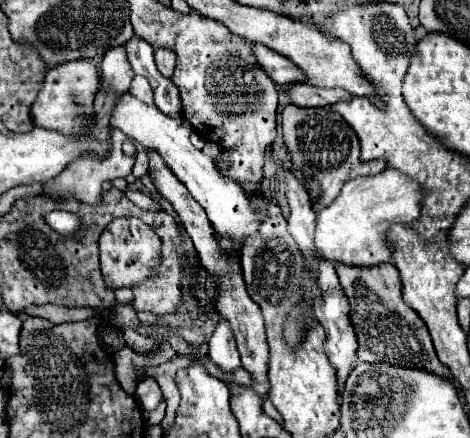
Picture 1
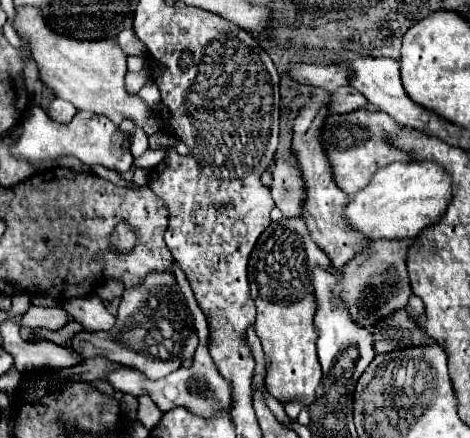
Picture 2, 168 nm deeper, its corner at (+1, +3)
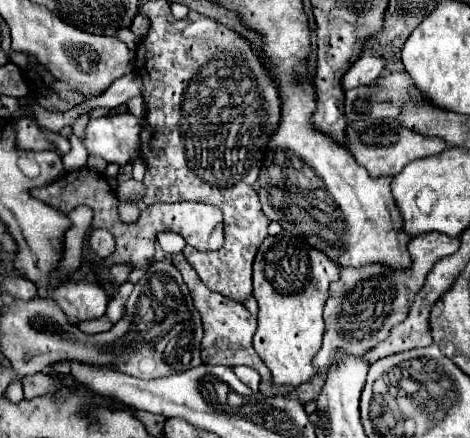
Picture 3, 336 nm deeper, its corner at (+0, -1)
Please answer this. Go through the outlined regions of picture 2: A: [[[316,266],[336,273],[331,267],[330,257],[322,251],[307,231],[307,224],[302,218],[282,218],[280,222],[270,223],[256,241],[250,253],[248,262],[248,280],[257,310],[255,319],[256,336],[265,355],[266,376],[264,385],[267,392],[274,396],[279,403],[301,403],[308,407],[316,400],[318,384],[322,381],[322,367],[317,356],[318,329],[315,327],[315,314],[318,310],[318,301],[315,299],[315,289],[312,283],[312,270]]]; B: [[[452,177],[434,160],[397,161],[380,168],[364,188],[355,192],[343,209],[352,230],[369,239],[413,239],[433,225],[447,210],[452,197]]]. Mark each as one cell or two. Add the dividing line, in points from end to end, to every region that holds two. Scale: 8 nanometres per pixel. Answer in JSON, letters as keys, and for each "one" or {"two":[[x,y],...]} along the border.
{"A":"one","B":"one"}

